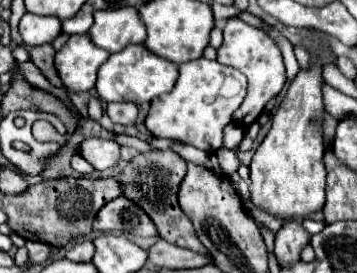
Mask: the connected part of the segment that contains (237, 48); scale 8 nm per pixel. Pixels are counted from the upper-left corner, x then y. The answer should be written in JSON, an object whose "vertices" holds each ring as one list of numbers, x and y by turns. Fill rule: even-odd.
{"vertices":[[230,18,224,26,224,42,218,48,218,62,232,66,232,68,240,70,242,74,246,74,248,94,246,94,244,102,240,104,240,108,234,112,232,120,238,126,250,126,252,122,256,122,260,118,266,102,272,100,282,90,282,86,286,82,286,66,284,66,282,54,264,30,254,28,238,18]]}

